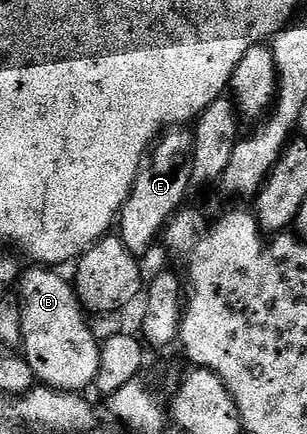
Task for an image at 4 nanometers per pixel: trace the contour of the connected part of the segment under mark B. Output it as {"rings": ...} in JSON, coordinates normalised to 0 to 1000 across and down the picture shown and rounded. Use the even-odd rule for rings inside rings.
{"rings":[[[150,611],[101,613],[101,624],[75,622],[65,634],[72,705],[72,793],[68,816],[91,832],[114,876],[127,885],[176,892],[189,901],[280,906],[306,889],[313,859],[326,850],[326,783],[306,774],[293,756],[274,710],[254,696],[254,677],[225,641],[186,634],[186,622]]]}

